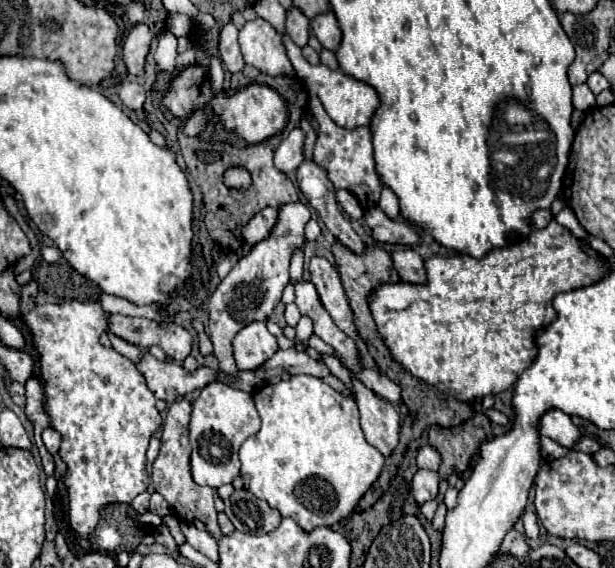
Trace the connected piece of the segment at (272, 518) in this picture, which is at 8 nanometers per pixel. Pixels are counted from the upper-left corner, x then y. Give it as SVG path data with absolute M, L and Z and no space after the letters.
M243 488L225 500L225 514L245 534L267 534L281 524L281 514L275 508Z

